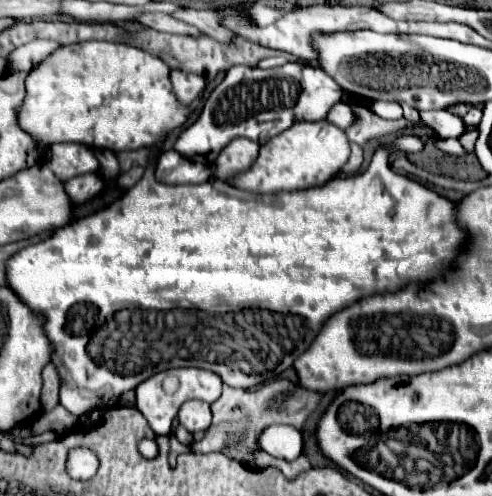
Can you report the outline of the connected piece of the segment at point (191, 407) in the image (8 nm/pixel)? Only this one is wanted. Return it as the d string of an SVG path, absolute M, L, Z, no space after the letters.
M185 401L179 409L177 423L183 425L189 433L207 431L211 427L211 409L203 401Z

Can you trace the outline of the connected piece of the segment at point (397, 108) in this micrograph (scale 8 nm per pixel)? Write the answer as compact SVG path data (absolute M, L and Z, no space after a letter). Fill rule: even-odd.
M375 101L372 103L372 111L381 118L389 120L403 117L403 109L397 102Z

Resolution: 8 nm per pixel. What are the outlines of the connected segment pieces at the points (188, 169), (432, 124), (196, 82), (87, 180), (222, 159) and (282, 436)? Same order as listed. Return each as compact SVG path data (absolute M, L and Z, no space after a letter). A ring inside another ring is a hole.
M165 151L157 159L157 181L177 185L177 183L205 183L211 179L211 171L203 163L195 163L177 151Z
M439 109L439 111L421 111L421 119L423 123L441 139L447 137L461 137L467 129L465 123L459 115L447 111L447 109Z
M171 71L171 83L181 105L189 105L205 87L205 79L201 79L201 75L187 75L185 71Z
M87 173L87 175L65 181L65 193L69 195L73 205L81 205L81 203L93 199L95 195L99 195L103 191L103 187L105 187L105 179L97 173Z
M243 137L235 139L217 157L217 161L211 169L213 177L225 181L227 177L249 169L251 163L257 159L257 153L259 153L259 145L255 141L249 141L249 139L243 139Z
M273 425L265 429L259 437L259 445L263 451L277 459L295 461L303 453L303 435L301 431L287 425ZM269 441L269 445L267 445ZM269 447L269 449L267 449Z

